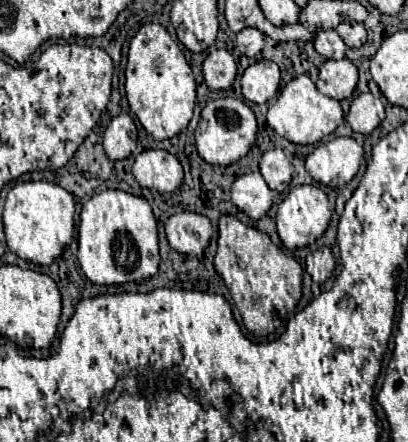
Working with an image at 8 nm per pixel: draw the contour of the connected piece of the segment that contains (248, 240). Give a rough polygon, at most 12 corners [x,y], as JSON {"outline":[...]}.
{"outline":[[220,216],[214,256],[246,328],[266,336],[302,296],[302,266]]}

